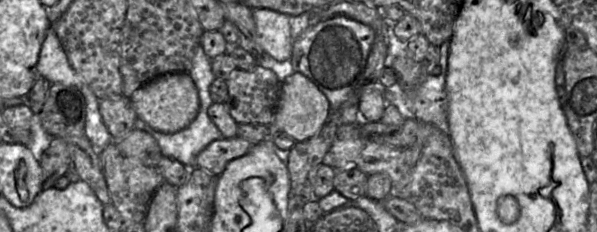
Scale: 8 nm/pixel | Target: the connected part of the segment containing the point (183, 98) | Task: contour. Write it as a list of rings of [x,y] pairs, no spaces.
[[[188,72],[158,76],[138,88],[130,100],[139,119],[164,133],[175,133],[186,128],[200,109],[198,89]]]

